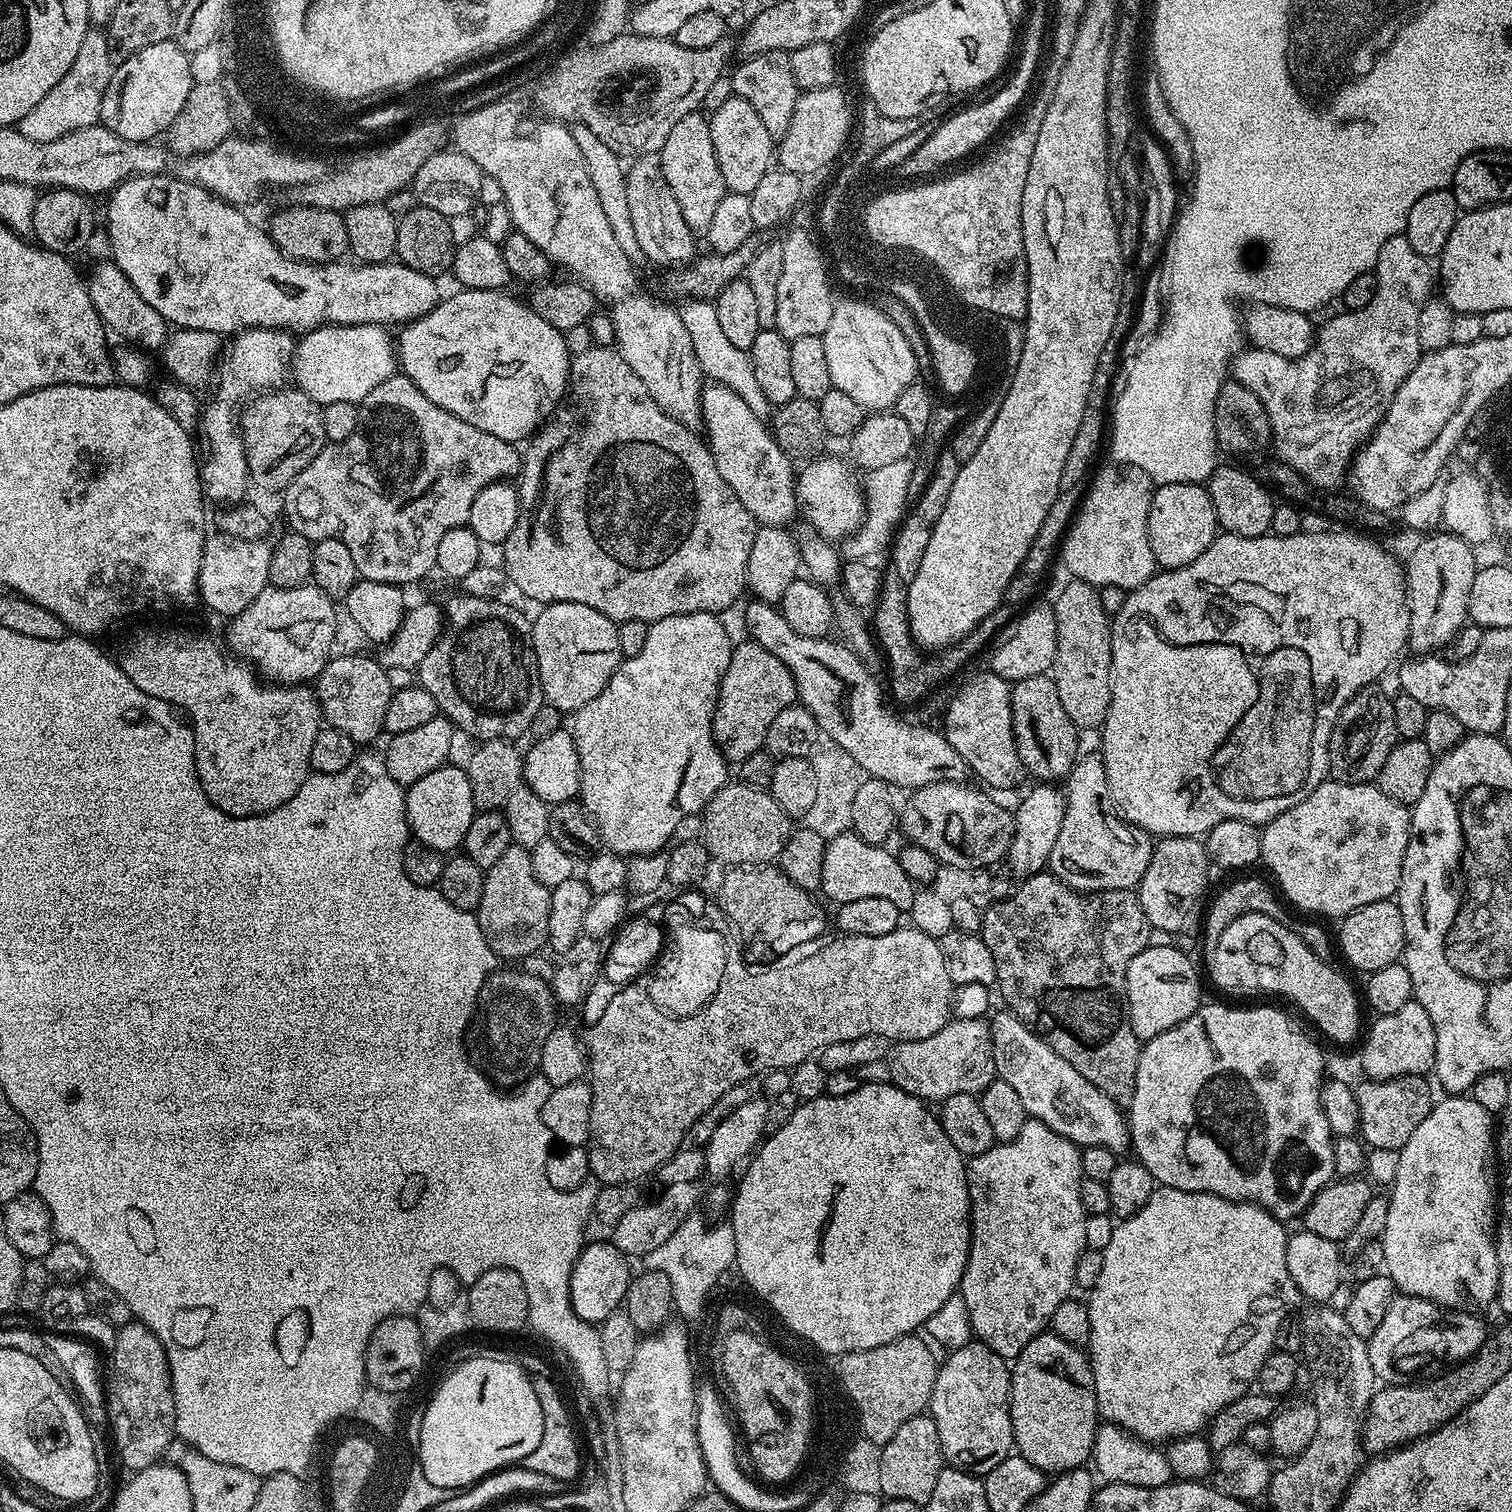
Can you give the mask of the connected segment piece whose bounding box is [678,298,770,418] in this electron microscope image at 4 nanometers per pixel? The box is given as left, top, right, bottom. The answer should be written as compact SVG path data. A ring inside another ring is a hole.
M688 298L681 304L684 305L679 305L678 311L682 318L682 326L686 326L686 331L690 334L690 342L694 342L701 373L709 381L728 385L728 388L734 390L742 398L742 402L746 402L746 406L750 406L750 410L754 410L756 416L767 417L770 405L766 394L762 394L762 390L758 387L758 377L754 375L752 357L748 352L738 350L738 346L732 345L730 338L726 338L721 324L718 322L718 310L715 303L711 300Z

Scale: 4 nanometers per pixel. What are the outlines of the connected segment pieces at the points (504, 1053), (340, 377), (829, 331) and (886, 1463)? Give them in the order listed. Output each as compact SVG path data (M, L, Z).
M504 966L489 974L470 1025L471 1055L478 1061L484 1075L504 1090L523 1085L533 1075L546 1036L558 1024L558 1004L551 987L545 981L543 984L534 973L519 972L516 968L519 967Z
M324 324L303 333L292 354L290 372L295 387L321 406L330 402L359 405L374 386L382 386L386 378L397 375L398 357L388 332L383 324Z
M864 298L839 301L834 314L830 314L830 326L824 331L824 345L826 346L826 363L830 369L832 387L842 390L842 394L854 398L858 406L862 406L869 413L878 413L891 409L896 403L898 394L906 390L917 379L916 356L912 353L912 344L904 337L905 329L885 320L885 315L875 304Z
M921 1414L902 1423L894 1438L881 1449L880 1492L889 1500L905 1500L925 1505L934 1494L934 1482L945 1467L944 1456L940 1453L938 1430L931 1415Z

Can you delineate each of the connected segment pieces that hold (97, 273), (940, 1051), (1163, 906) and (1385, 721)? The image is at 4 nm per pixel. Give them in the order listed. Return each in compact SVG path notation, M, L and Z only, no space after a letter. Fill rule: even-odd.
M100 262L93 268L96 269L93 270L92 277L89 275L86 280L88 293L92 299L92 305L98 310L100 319L105 325L111 331L113 328L121 336L119 338L121 341L138 349L163 349L170 335L170 325L162 318L162 314L158 314L158 310L154 310L154 306L150 306L150 302L146 302L146 298L142 298L138 290L134 290L126 274L122 274L122 270L115 262Z
M949 1019L938 1034L930 1038L902 1040L891 1045L886 1066L887 1079L896 1087L925 1102L942 1102L950 1094L976 1096L990 1086L996 1076L991 1048L991 1030L983 1019Z
M1166 836L1155 841L1150 866L1146 866L1146 874L1142 874L1138 885L1140 905L1152 928L1177 934L1195 933L1201 927L1202 913L1206 908L1204 891L1208 888L1208 868L1210 857L1203 839L1194 836Z
M1369 686L1362 689L1340 711L1336 725L1332 728L1332 736L1328 740L1328 776L1340 780L1344 784L1367 784L1375 781L1382 770L1382 766L1389 758L1390 752L1397 744L1396 735L1396 708L1388 701L1384 692L1379 692L1379 687ZM1376 742L1382 742L1382 754L1378 760L1366 760Z

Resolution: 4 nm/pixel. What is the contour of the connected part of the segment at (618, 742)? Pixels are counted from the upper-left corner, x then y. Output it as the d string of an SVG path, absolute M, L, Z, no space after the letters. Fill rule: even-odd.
M691 612L655 621L641 652L627 657L606 682L602 694L574 714L576 721L570 724L570 731L574 746L578 746L578 799L600 831L607 851L625 858L661 851L663 844L675 837L678 822L684 816L703 813L714 794L729 783L729 761L718 750L712 733L712 714L734 647L734 640L728 637L720 620L711 612Z

